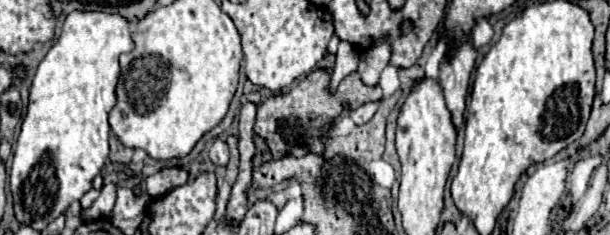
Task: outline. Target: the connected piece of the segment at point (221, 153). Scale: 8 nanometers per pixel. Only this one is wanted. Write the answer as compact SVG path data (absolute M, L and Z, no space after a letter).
M218 138L218 140L212 144L212 148L210 148L210 160L212 160L212 164L216 164L216 166L226 166L226 164L228 164L228 146L226 146L224 140Z

